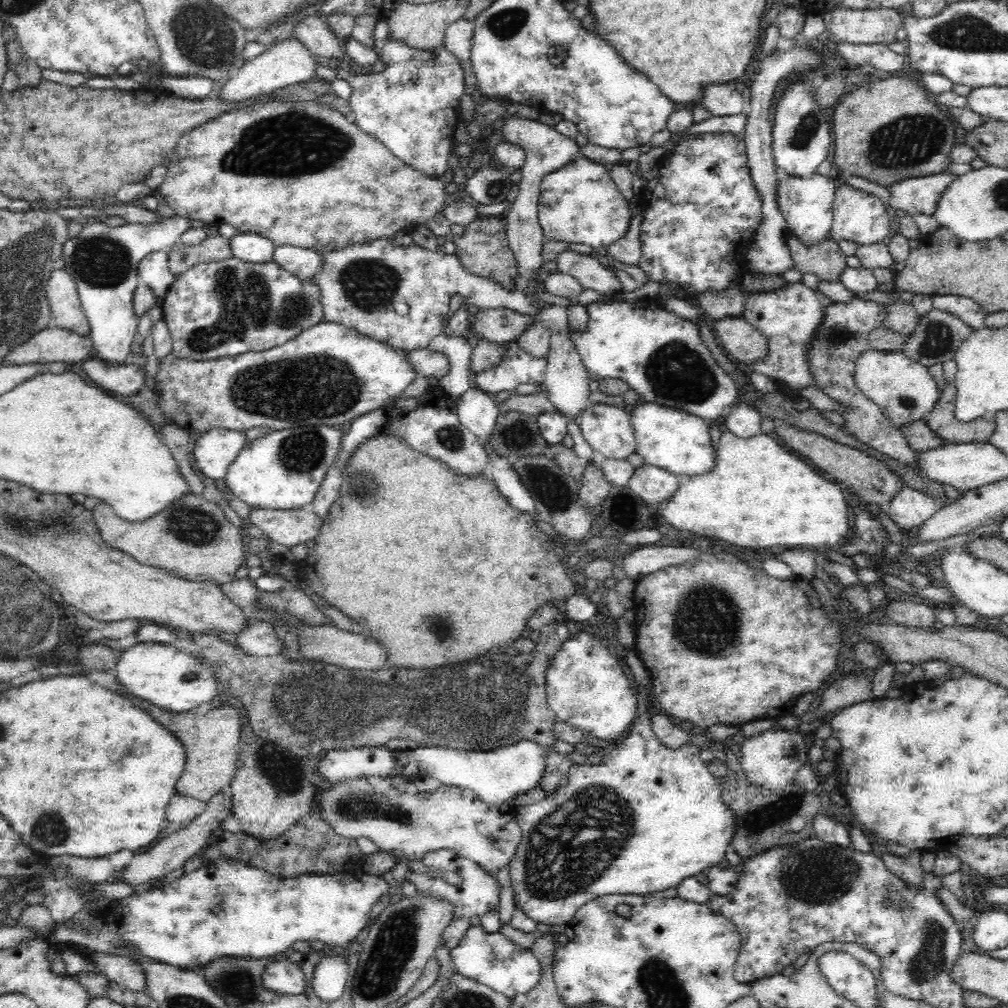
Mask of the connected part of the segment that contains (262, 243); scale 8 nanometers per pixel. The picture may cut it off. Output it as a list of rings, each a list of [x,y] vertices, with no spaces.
[[[237,232],[229,239],[232,257],[246,262],[270,262],[274,245],[266,237],[247,232]]]

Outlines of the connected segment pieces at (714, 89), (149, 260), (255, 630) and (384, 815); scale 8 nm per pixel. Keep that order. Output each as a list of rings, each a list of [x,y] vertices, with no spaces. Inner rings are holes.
[[[708,84],[700,96],[700,106],[710,111],[710,116],[734,116],[744,110],[744,97],[730,84]]]
[[[161,251],[145,256],[137,269],[139,281],[148,285],[156,296],[165,296],[176,280],[169,271],[168,254]]]
[[[264,621],[246,627],[236,638],[239,648],[254,657],[280,655],[284,649],[272,625]]]
[[[360,777],[330,786],[315,804],[320,804],[327,824],[340,836],[350,839],[366,836],[378,850],[401,850],[408,860],[422,860],[426,853],[450,849],[478,863],[492,878],[502,869],[508,870],[523,835],[511,807],[485,803],[470,789],[448,788],[445,784],[432,794],[400,794],[390,786],[390,778]]]

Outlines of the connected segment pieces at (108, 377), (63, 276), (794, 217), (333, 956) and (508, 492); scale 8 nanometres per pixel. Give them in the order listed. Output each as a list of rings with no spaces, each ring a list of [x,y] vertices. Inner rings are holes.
[[[100,358],[82,360],[77,371],[90,384],[103,390],[130,396],[144,386],[144,371],[134,365],[134,361],[116,365],[104,363]]]
[[[54,269],[46,285],[46,296],[51,308],[52,325],[89,336],[90,325],[81,307],[73,278],[65,269]]]
[[[829,175],[788,176],[786,180],[779,178],[776,188],[778,210],[786,219],[787,226],[795,234],[799,242],[805,244],[805,246],[818,244],[830,232],[833,222],[835,190],[836,184]]]
[[[334,950],[334,952],[323,952],[323,957],[316,965],[314,978],[309,981],[322,1001],[335,1002],[343,996],[348,974],[347,956],[340,950]]]
[[[496,457],[490,460],[490,477],[494,478],[495,484],[502,494],[502,497],[508,502],[508,505],[516,512],[532,516],[536,522],[540,522],[541,516],[536,511],[535,502],[526,491],[525,486],[521,484],[517,472],[512,469],[510,459]]]

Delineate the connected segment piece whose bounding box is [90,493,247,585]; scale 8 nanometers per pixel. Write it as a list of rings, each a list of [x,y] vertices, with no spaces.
[[[193,493],[184,495],[150,520],[135,523],[122,520],[102,501],[90,512],[107,546],[134,557],[140,564],[161,568],[184,580],[229,583],[235,580],[234,572],[245,562],[243,531],[226,519],[219,506]]]

